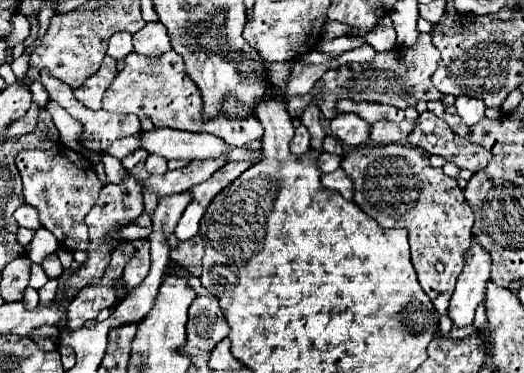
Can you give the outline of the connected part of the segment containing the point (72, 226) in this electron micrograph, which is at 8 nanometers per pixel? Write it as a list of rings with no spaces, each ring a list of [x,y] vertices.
[[[58,147],[56,151],[20,151],[16,155],[16,167],[24,183],[24,201],[40,211],[42,225],[52,231],[60,247],[68,251],[88,249],[88,225],[84,217],[92,209],[102,189],[102,181],[94,173],[94,165],[80,153]]]

